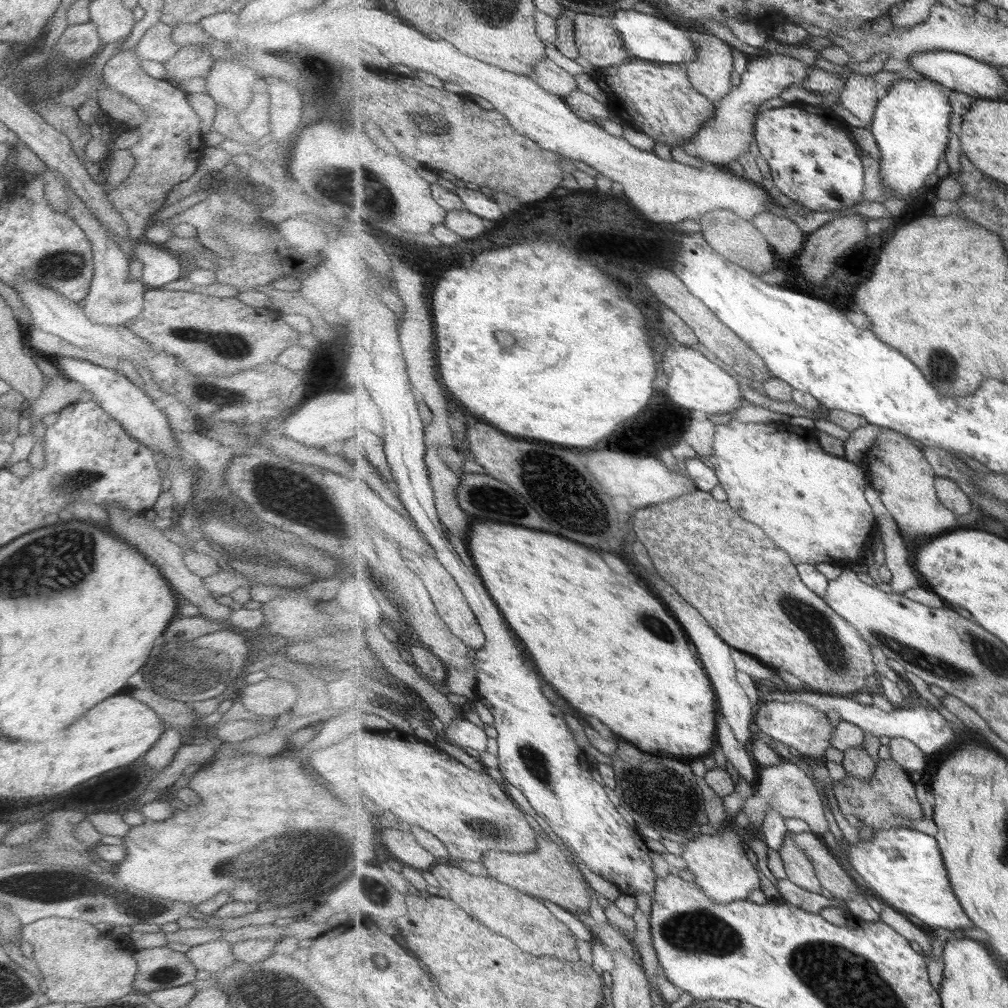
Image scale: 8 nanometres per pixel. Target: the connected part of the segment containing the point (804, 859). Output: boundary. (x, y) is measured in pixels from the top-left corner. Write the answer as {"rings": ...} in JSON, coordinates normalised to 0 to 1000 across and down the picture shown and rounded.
{"rings":[[[782,825],[780,838],[775,844],[779,859],[782,865],[782,872],[795,881],[814,886],[817,881],[813,871],[811,869],[811,862],[806,853],[800,848],[796,840],[792,840],[788,834],[788,826]]]}

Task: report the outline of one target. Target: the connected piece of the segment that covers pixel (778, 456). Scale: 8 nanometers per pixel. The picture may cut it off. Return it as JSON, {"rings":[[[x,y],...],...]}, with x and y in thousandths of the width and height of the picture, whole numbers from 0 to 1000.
{"rings":[[[727,416],[723,420],[711,423],[708,451],[704,454],[703,459],[711,466],[712,472],[716,476],[715,482],[720,486],[725,502],[738,515],[742,515],[746,519],[752,519],[752,522],[755,522],[764,534],[767,534],[778,546],[781,546],[785,550],[787,557],[792,562],[796,559],[810,561],[813,560],[813,558],[821,558],[821,560],[827,560],[827,562],[832,562],[838,565],[843,563],[843,557],[841,556],[850,557],[851,560],[858,560],[855,548],[861,548],[861,546],[865,545],[866,531],[872,525],[869,507],[867,507],[865,500],[860,494],[860,484],[862,483],[860,470],[857,466],[854,466],[854,461],[851,459],[845,458],[839,453],[821,450],[813,442],[813,437],[812,437],[812,433],[808,427],[802,427],[802,425],[781,420],[739,420],[732,416]]]}

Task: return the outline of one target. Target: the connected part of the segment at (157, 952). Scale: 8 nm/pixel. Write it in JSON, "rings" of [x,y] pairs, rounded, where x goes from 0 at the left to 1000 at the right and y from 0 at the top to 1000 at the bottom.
{"rings":[[[170,939],[137,941],[133,946],[137,966],[131,978],[134,984],[149,985],[165,979],[181,978],[194,971],[196,961],[187,949]]]}

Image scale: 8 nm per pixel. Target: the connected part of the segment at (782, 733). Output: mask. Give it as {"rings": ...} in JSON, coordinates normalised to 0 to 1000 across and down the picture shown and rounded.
{"rings":[[[762,695],[756,699],[749,712],[756,726],[766,730],[782,741],[791,743],[800,754],[819,754],[821,744],[827,742],[825,734],[830,720],[825,718],[821,707],[806,701],[796,695]]]}

